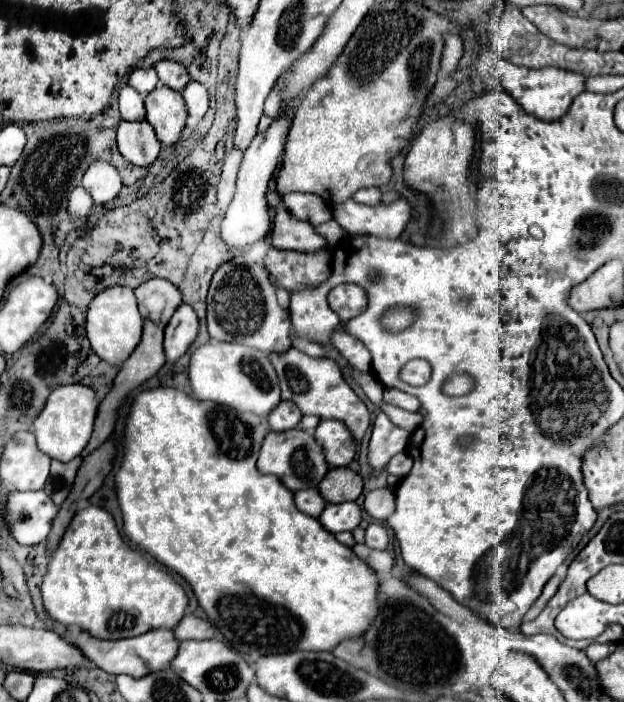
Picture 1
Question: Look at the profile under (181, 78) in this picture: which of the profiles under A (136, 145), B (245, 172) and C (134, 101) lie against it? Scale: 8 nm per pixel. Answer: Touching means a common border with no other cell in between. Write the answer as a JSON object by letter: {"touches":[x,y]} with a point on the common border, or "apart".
{"A":"apart","B":"apart","C":"apart"}

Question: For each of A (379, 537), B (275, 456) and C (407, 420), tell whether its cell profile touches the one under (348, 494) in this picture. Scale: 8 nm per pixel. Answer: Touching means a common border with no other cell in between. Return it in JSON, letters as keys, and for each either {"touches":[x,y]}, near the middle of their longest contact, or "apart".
{"A":"apart","B":{"touches":[322,478]},"C":"apart"}

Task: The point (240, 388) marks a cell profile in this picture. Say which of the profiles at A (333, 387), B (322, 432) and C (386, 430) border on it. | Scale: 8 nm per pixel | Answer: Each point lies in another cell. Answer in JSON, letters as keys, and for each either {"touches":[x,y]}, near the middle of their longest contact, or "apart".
{"A":{"touches":[276,375]},"B":"apart","C":"apart"}

